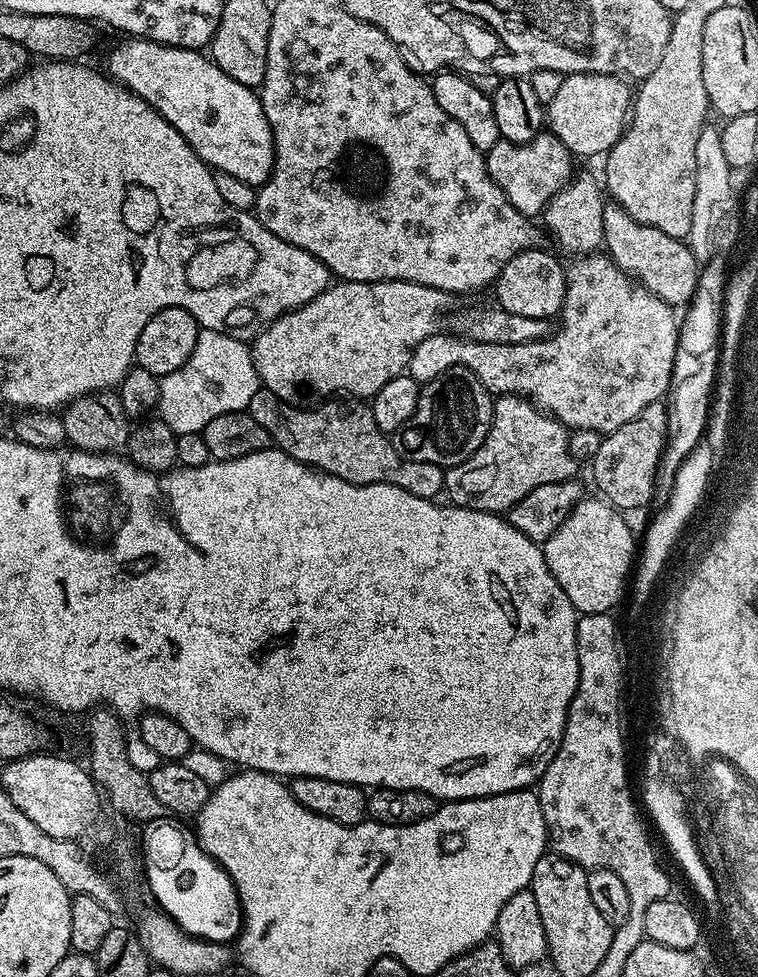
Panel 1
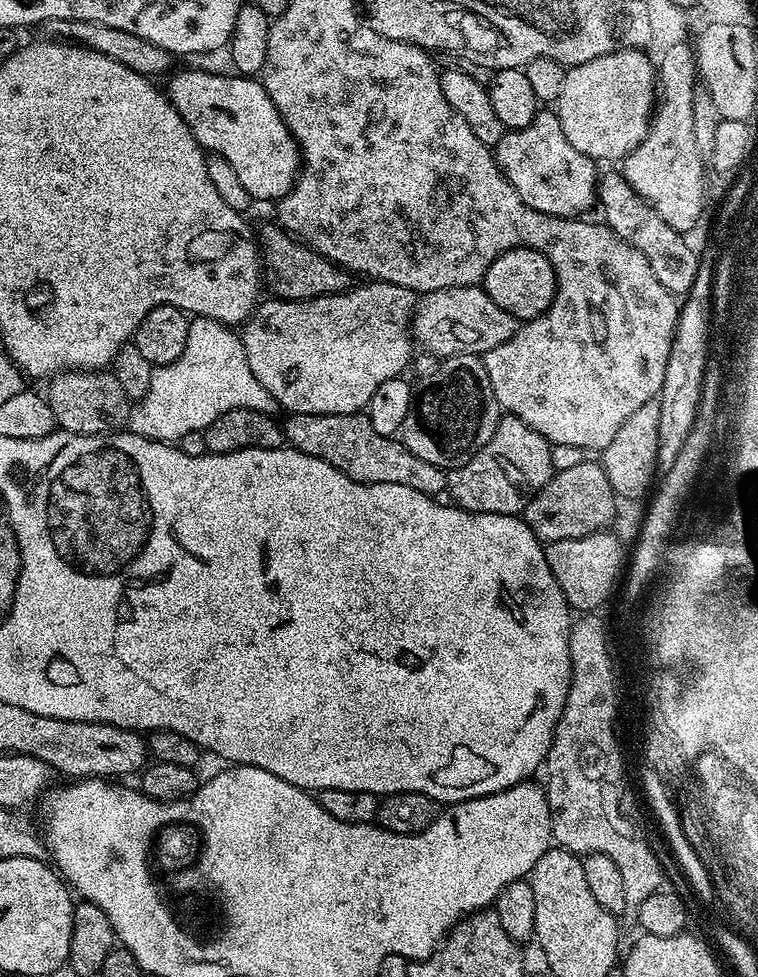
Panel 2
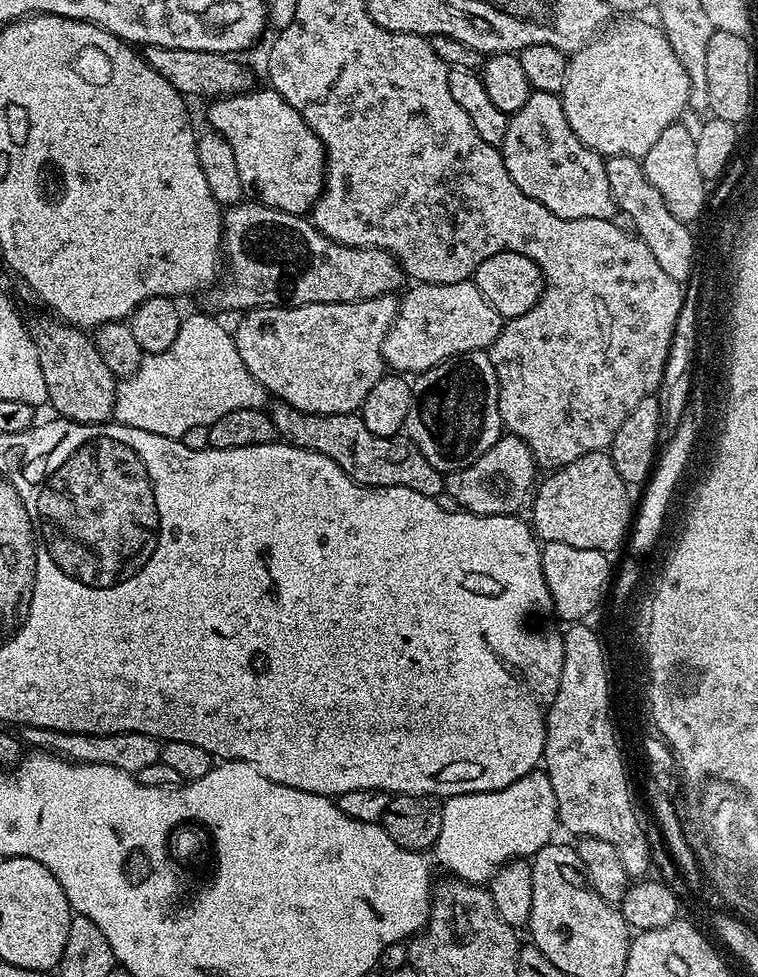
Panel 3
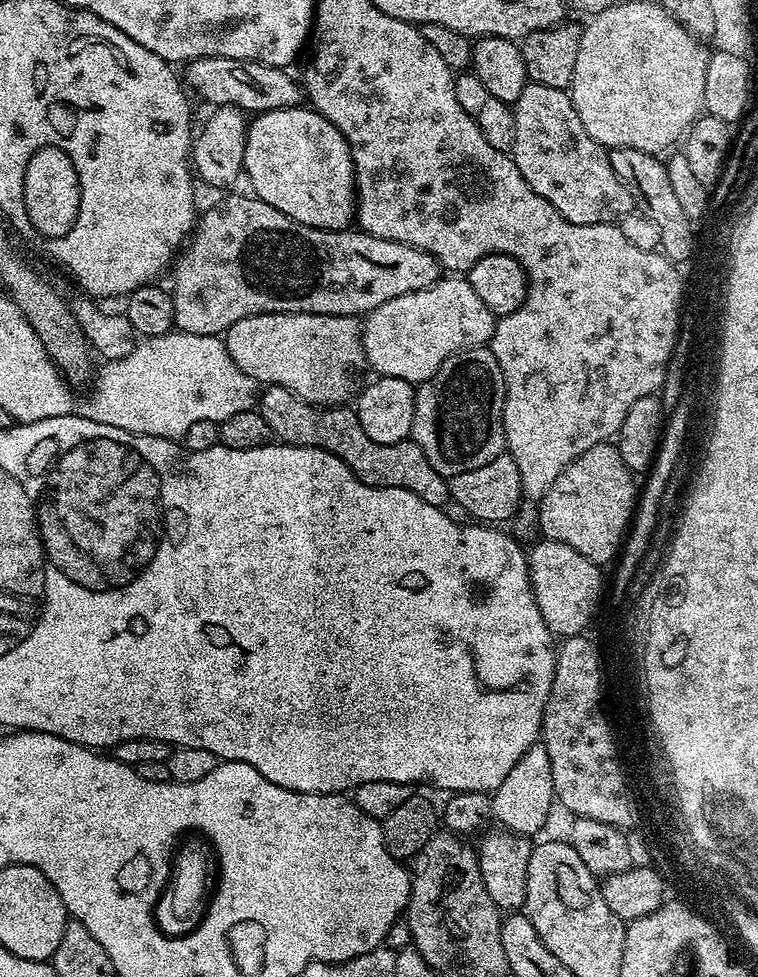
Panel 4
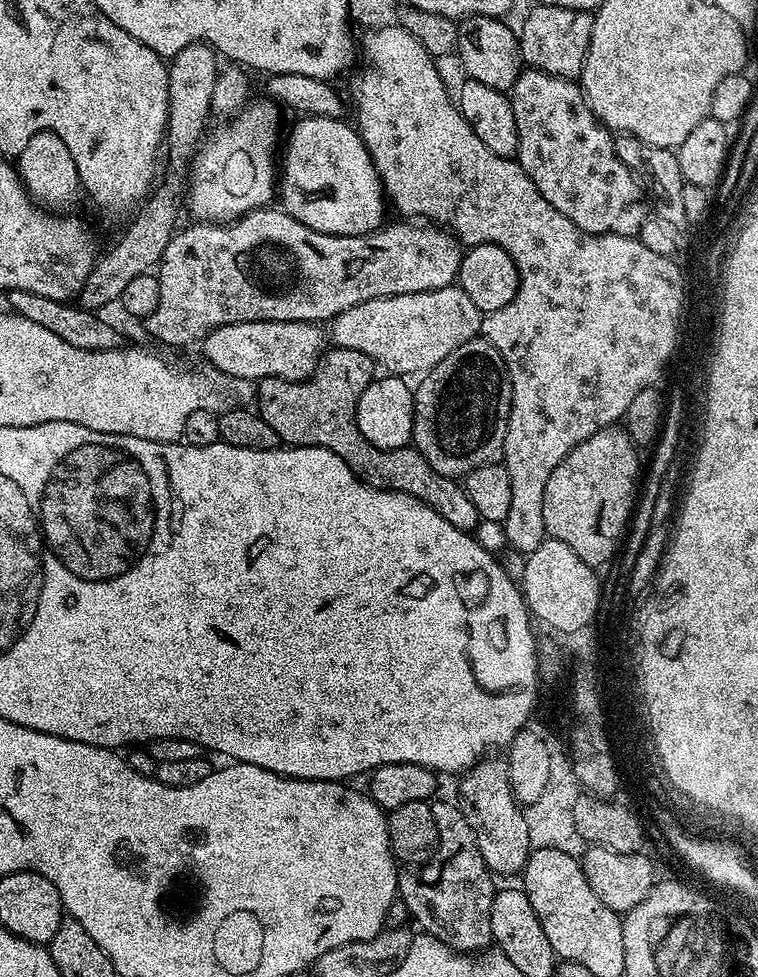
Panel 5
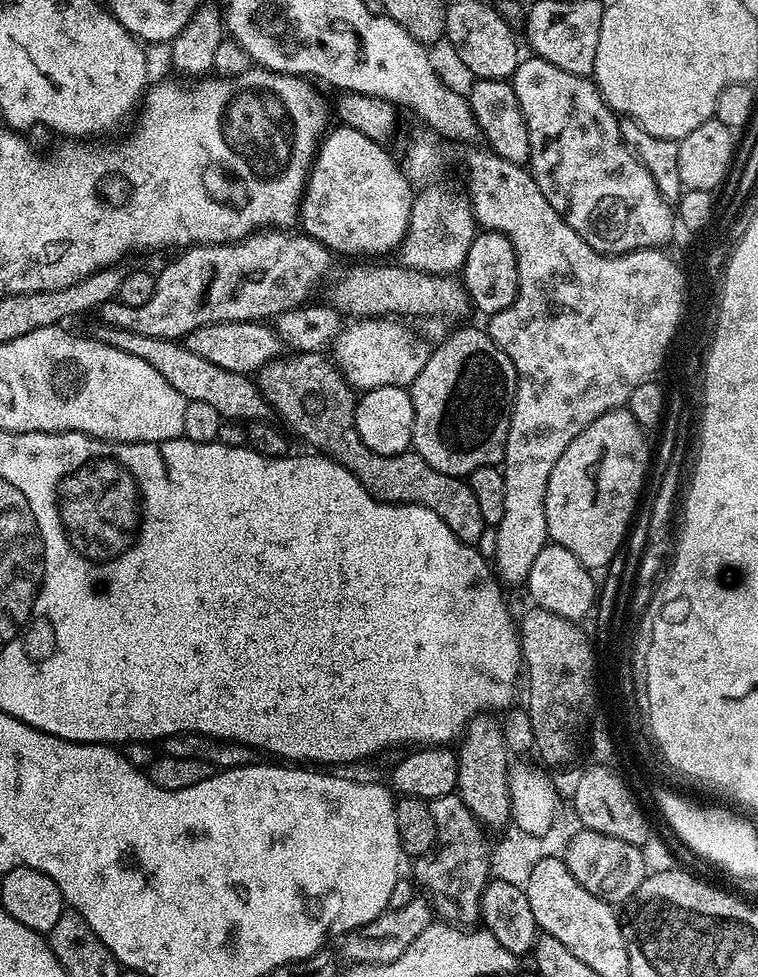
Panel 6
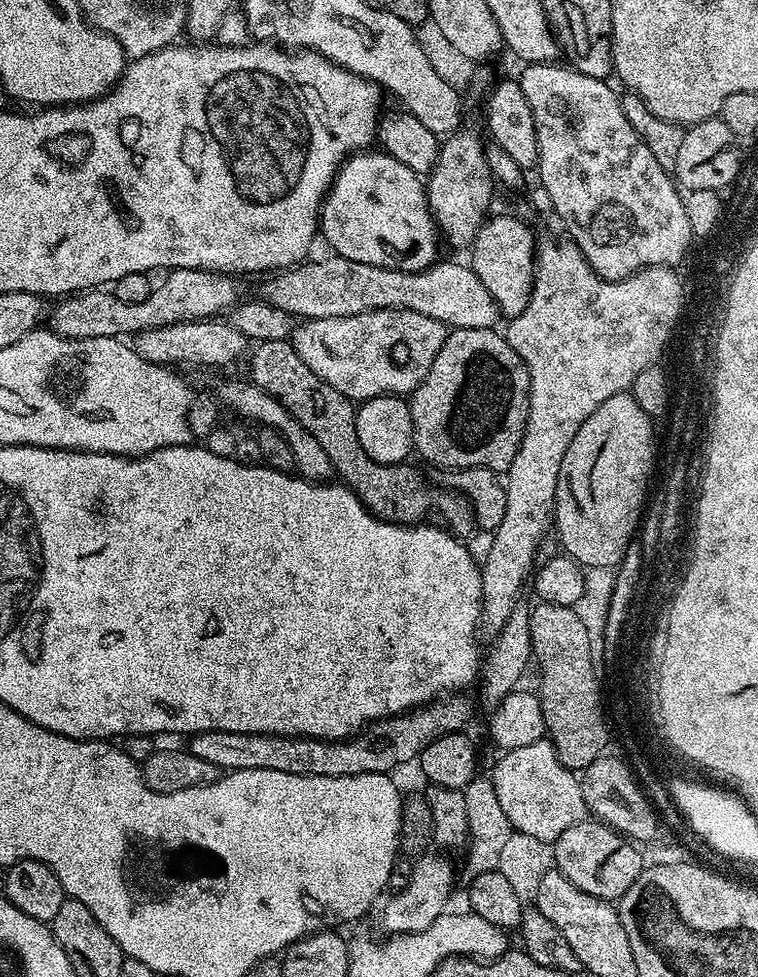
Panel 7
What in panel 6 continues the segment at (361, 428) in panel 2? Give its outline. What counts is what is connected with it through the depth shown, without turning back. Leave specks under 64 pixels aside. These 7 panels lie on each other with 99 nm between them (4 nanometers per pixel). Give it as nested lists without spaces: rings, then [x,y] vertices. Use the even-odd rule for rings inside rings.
[[[323,351],[296,352],[290,355],[292,356],[284,354],[272,360],[258,373],[260,392],[264,395],[265,401],[272,408],[273,413],[278,414],[278,418],[280,414],[281,421],[279,420],[279,423],[289,433],[297,432],[312,447],[309,449],[329,456],[331,460],[338,462],[346,470],[350,470],[350,474],[354,474],[354,478],[358,478],[358,482],[362,482],[362,486],[366,486],[366,490],[376,500],[387,504],[426,506],[430,510],[434,510],[434,514],[443,516],[445,522],[453,525],[457,533],[468,538],[472,538],[472,535],[482,528],[478,498],[474,498],[471,483],[467,479],[459,476],[447,476],[434,470],[434,466],[430,466],[430,462],[423,460],[415,450],[399,452],[393,456],[383,456],[370,450],[370,446],[366,446],[366,442],[362,442],[356,429],[357,393],[352,385],[344,379],[335,363]]]

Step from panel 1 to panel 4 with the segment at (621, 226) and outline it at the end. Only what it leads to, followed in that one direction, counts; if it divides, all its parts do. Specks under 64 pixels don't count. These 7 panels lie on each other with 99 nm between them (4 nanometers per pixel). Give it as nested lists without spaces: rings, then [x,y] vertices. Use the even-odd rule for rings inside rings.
[[[618,146],[608,149],[610,166],[614,166],[614,174],[618,174],[620,181],[630,190],[633,201],[640,204],[648,211],[654,227],[660,231],[659,251],[663,252],[673,262],[685,262],[693,259],[692,251],[696,248],[696,232],[692,229],[694,220],[682,210],[678,198],[670,186],[670,174],[668,165],[659,155],[646,150],[634,150],[630,146]]]

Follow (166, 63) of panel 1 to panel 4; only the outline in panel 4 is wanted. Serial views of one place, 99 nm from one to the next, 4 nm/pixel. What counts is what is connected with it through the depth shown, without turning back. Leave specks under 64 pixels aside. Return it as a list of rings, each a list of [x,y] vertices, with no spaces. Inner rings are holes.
[[[297,106],[295,108],[275,108],[269,112],[253,115],[248,120],[248,133],[244,142],[244,170],[243,175],[248,176],[248,184],[251,195],[256,199],[274,206],[282,214],[286,214],[294,222],[305,224],[311,228],[326,228],[330,232],[338,232],[347,229],[354,220],[354,209],[356,206],[356,170],[352,162],[352,149],[348,147],[344,136],[321,114],[311,106]]]

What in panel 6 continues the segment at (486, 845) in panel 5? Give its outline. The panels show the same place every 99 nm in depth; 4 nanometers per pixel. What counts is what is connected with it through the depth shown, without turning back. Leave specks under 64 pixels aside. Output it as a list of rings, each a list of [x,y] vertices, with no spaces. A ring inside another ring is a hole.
[[[481,714],[474,717],[458,744],[458,782],[455,795],[466,802],[466,806],[485,829],[509,827],[512,818],[512,803],[510,802],[510,786],[508,773],[510,771],[510,749],[504,741],[504,730],[495,715]]]

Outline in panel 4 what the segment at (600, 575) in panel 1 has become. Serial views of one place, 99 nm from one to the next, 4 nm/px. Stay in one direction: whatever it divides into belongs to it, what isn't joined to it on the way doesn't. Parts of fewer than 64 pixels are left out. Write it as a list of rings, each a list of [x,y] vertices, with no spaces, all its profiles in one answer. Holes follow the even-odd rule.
[[[541,539],[539,543],[533,543],[532,552],[530,548],[527,553],[528,573],[538,610],[542,610],[542,618],[553,637],[579,636],[600,604],[600,591],[606,588],[606,580],[600,577],[601,565],[590,562],[590,558],[578,554],[578,550],[562,542]]]

